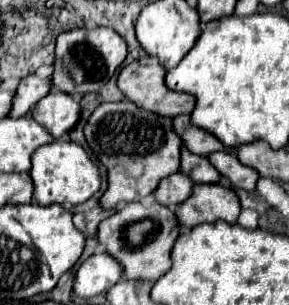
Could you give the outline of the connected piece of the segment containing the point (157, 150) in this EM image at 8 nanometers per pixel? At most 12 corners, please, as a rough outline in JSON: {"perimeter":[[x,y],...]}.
{"perimeter":[[100,104],[84,136],[108,170],[100,206],[178,172],[172,118]]}

